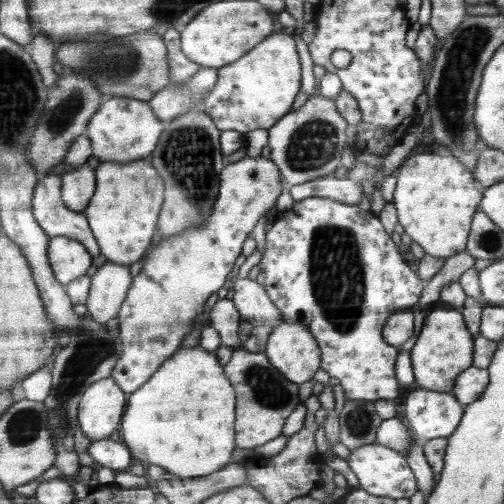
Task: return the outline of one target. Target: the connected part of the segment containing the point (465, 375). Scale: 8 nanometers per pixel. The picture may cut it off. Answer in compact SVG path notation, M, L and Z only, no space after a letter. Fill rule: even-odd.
M471 366L459 374L451 392L465 406L478 400L490 384L490 372L485 368Z

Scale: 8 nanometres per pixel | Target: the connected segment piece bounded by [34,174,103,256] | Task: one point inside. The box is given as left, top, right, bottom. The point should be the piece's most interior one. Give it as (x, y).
(55, 216)

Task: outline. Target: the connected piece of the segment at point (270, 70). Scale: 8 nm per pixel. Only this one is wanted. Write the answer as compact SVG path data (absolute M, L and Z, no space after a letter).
M271 34L270 37L264 38L264 41L256 45L251 52L244 54L243 57L239 58L239 61L234 62L232 65L226 66L220 69L219 81L215 85L213 92L209 94L209 98L205 100L204 108L202 110L206 111L208 114L212 115L215 119L215 124L223 131L236 130L237 132L242 132L244 134L251 133L252 130L264 129L268 131L272 126L279 122L280 118L286 113L290 113L293 103L296 101L296 96L300 91L300 58L298 58L298 50L296 50L296 40L290 36L290 34Z

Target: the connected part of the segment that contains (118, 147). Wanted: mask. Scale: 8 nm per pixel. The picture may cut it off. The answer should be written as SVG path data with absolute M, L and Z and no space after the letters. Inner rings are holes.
M108 97L100 108L100 114L92 118L87 135L92 140L94 154L104 162L134 162L154 154L160 138L167 130L165 123L148 101L132 97Z

